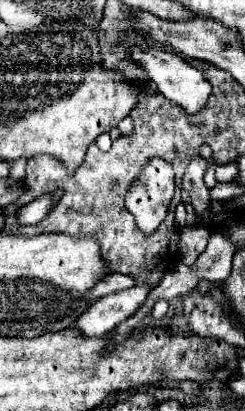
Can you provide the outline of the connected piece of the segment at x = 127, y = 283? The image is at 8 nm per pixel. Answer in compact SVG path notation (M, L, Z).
M113 273L109 277L103 279L103 283L99 281L97 287L91 291L91 297L103 297L103 295L109 295L109 293L117 293L117 291L123 291L123 289L129 289L135 285L135 279L129 277L129 275L123 275L123 273Z

